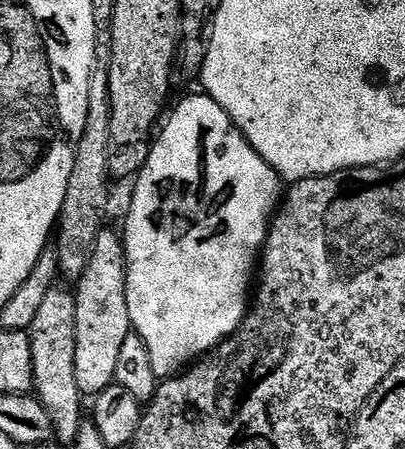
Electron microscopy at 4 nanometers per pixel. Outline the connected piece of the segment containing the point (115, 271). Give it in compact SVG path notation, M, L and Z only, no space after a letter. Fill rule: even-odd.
M104 228L96 236L91 259L84 269L83 276L76 282L76 384L80 384L83 395L97 396L115 385L116 363L120 357L120 347L132 333L126 299L126 244L121 233Z

